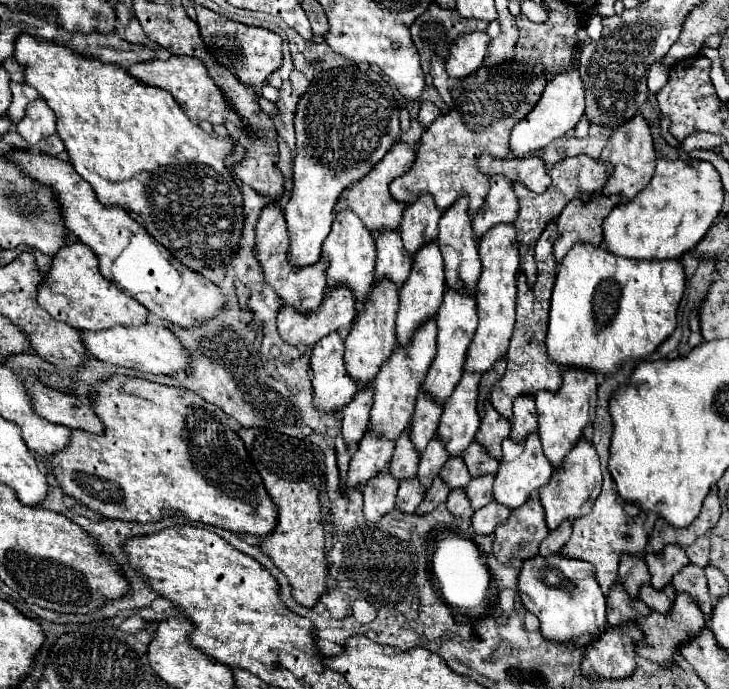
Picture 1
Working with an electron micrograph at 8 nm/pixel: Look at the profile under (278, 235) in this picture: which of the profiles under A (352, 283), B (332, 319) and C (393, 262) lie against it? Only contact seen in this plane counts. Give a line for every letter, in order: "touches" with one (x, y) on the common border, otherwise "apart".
A: touches (325, 273)
B: touches (302, 312)
C: apart

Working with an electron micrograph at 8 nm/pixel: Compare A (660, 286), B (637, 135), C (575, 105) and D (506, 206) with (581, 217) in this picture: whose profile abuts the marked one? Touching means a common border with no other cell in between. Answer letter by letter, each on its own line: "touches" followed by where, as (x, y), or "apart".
A: touches (576, 244)
B: touches (612, 195)
C: apart
D: apart

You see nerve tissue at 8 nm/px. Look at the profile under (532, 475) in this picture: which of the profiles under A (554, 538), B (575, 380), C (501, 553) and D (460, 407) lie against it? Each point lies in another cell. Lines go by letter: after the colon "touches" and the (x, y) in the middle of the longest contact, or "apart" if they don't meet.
A: apart
B: touches (543, 450)
C: touches (525, 501)
D: apart

